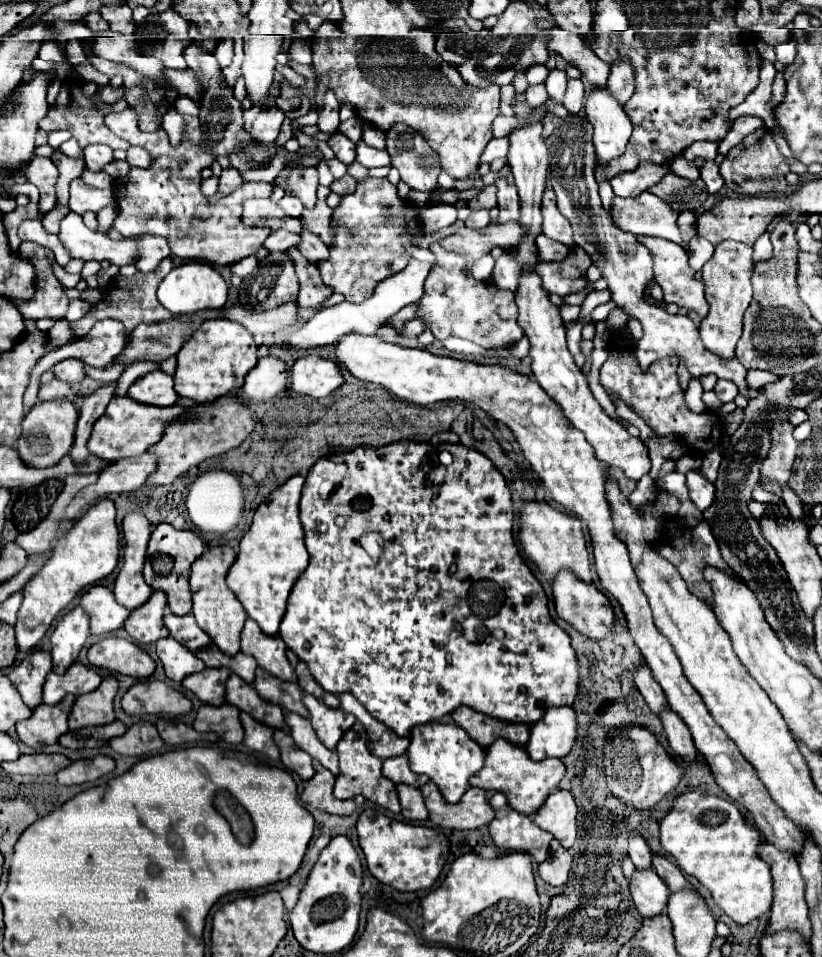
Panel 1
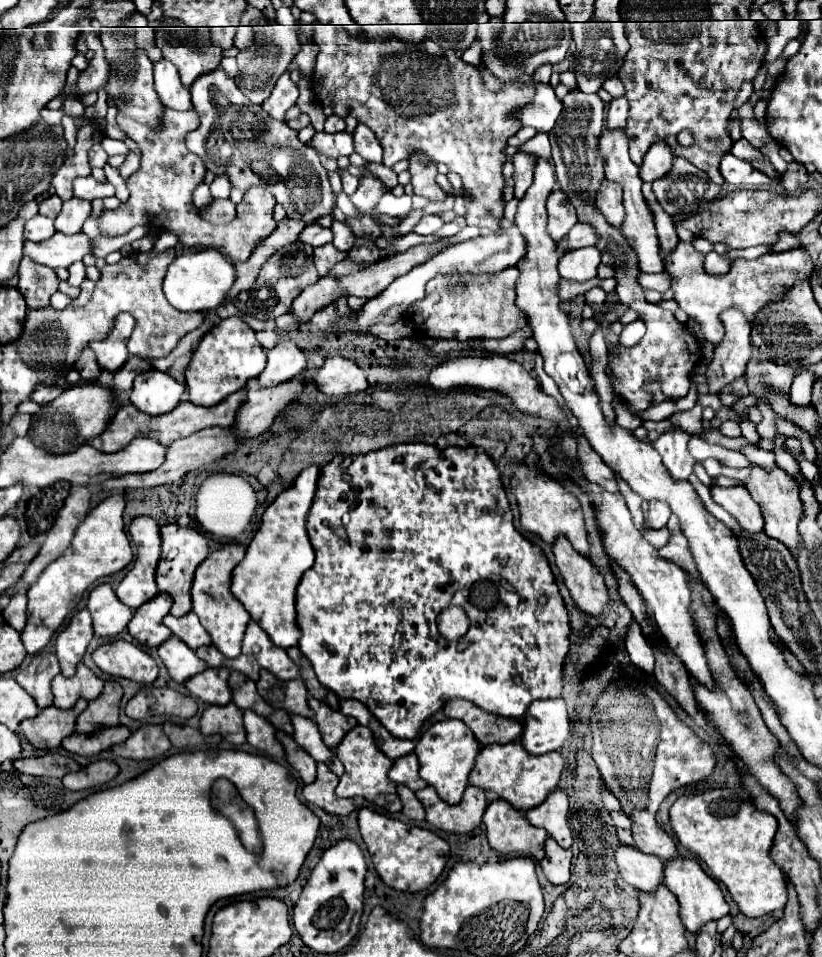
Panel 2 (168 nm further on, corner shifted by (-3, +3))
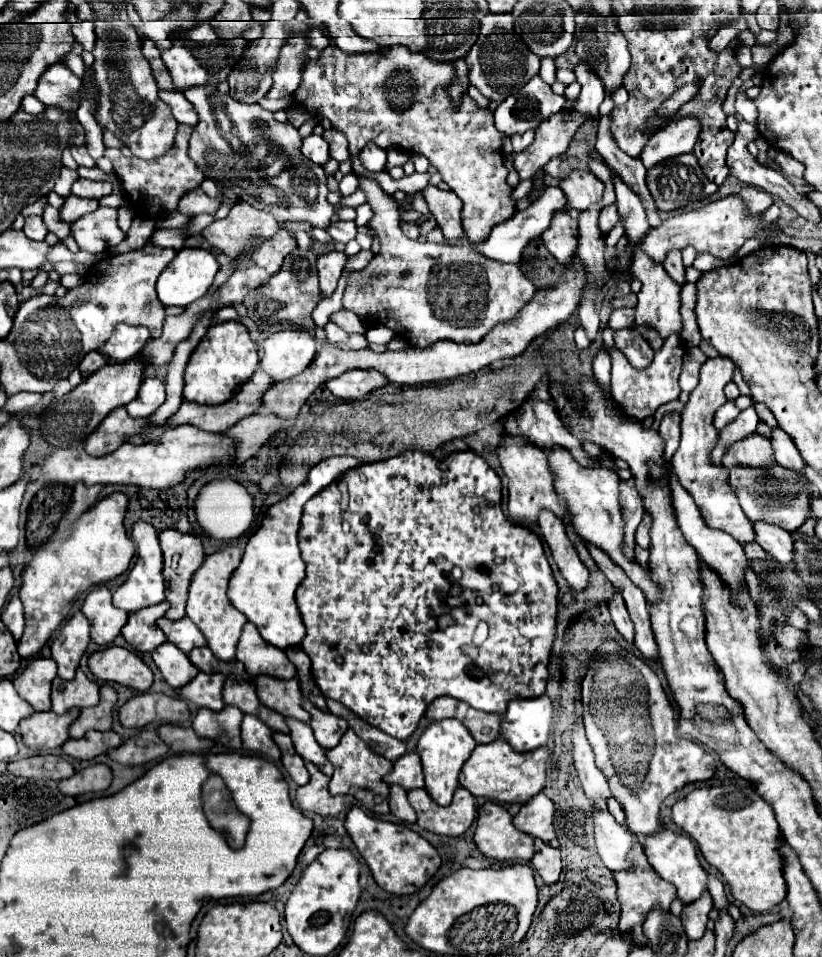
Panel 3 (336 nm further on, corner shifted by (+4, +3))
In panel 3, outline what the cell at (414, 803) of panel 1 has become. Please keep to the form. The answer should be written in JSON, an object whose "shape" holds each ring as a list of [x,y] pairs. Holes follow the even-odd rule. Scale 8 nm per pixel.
{"shape":[[[396,784],[390,786],[390,812],[392,812],[398,820],[412,824],[412,822],[416,822],[416,812],[414,812],[414,808],[410,806],[406,794],[408,794],[408,792],[406,792],[402,786],[396,786]]]}

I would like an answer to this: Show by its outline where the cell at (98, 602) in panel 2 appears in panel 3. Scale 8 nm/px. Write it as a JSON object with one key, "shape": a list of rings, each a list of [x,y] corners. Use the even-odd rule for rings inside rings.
{"shape":[[[104,586],[94,588],[88,594],[82,612],[90,620],[90,638],[100,646],[112,644],[122,626],[128,622],[128,612],[114,608],[112,592]]]}

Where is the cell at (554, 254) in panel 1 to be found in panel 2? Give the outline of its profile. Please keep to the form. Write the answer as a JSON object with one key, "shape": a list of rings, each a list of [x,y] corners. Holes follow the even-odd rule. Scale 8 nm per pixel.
{"shape":[[[575,224],[565,238],[557,242],[559,250],[571,250],[571,248],[583,248],[583,246],[593,246],[597,242],[595,232],[585,226],[585,224]]]}

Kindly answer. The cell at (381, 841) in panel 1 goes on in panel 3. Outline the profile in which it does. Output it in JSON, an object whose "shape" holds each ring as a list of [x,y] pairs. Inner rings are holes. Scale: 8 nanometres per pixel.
{"shape":[[[352,808],[344,822],[348,836],[356,844],[358,852],[366,860],[376,884],[390,894],[414,894],[420,890],[440,868],[440,856],[436,848],[424,840],[420,834],[412,832],[404,824],[394,824],[386,820],[376,820],[368,816],[362,808]]]}

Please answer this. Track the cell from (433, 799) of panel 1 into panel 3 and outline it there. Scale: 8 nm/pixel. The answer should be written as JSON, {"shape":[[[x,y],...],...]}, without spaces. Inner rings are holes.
{"shape":[[[466,788],[454,792],[450,806],[436,804],[426,790],[410,790],[408,800],[418,814],[418,826],[440,836],[460,836],[476,818],[476,798]]]}

